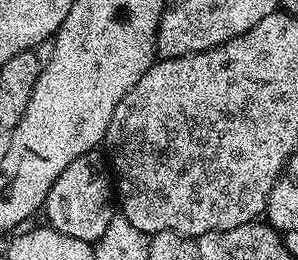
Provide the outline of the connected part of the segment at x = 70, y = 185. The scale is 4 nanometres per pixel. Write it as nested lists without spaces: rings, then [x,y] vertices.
[[[92,151],[81,155],[81,159],[73,159],[73,163],[57,175],[57,183],[53,183],[47,196],[46,213],[46,224],[61,231],[61,235],[73,235],[73,239],[92,243],[105,235],[105,227],[117,216],[117,205],[113,200],[113,177],[102,152]]]

